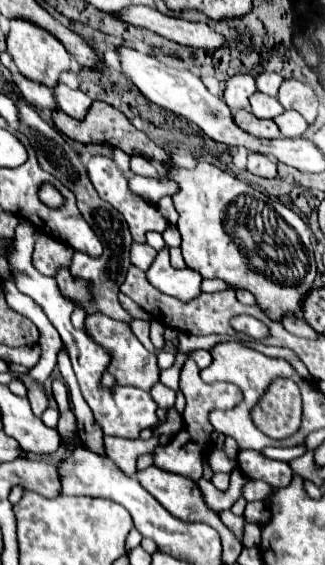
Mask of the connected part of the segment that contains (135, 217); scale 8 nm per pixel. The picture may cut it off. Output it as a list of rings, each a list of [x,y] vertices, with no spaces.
[[[91,156],[91,160],[87,162],[87,174],[89,174],[89,180],[95,186],[97,194],[123,214],[123,218],[129,224],[129,230],[131,230],[131,236],[133,236],[135,242],[145,242],[145,232],[149,232],[149,230],[163,232],[169,226],[167,218],[159,212],[157,206],[153,206],[145,198],[141,198],[135,192],[131,192],[127,178],[123,176],[123,172],[115,164],[115,160],[111,160],[109,156]]]

